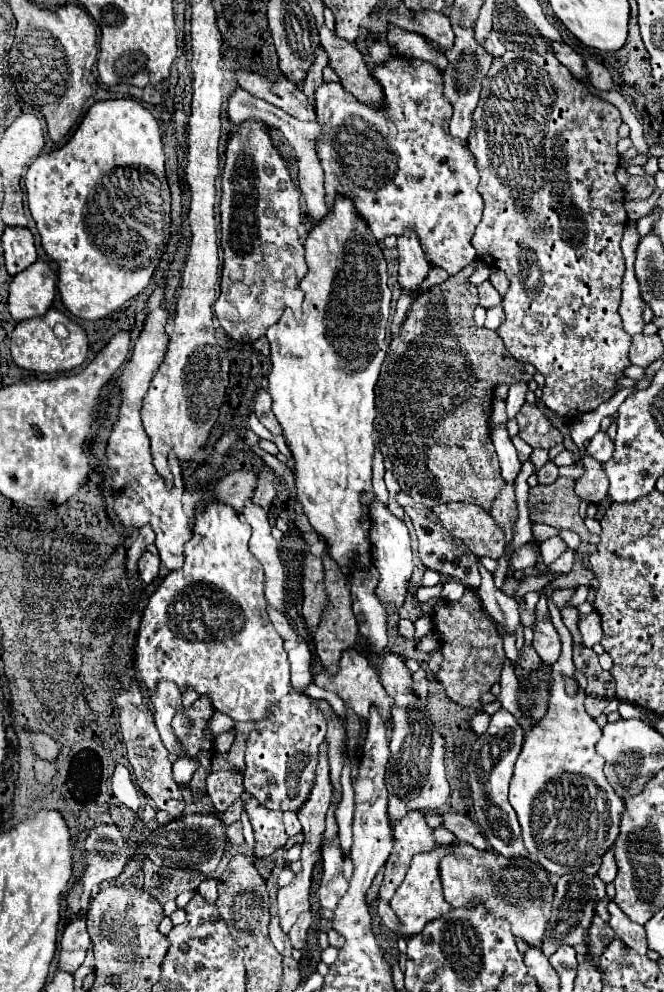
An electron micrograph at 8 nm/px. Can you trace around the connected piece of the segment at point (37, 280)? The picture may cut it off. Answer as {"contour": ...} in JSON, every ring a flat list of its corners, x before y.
{"contour":[[43,260,13,276,7,300,13,320,21,322,43,316,55,298,55,282,55,272]]}

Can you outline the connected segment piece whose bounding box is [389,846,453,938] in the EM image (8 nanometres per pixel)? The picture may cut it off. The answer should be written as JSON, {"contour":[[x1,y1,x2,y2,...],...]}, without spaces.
{"contour":[[435,846,431,852,421,852,413,856,411,868,403,880,403,884,397,888,395,896,391,898,389,906,395,910,395,914,401,920,401,936,409,938,413,934,419,934,427,922,433,922,447,914,453,906,443,898,443,884,439,874,441,860,451,852,451,846]]}

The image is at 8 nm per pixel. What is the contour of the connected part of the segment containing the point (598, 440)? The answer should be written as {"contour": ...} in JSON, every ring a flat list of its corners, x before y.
{"contour":[[599,430,599,432,591,438,591,442,589,442,589,446,587,446,587,452,589,452,597,462,607,462,607,460,611,458,611,454,613,454,613,440,609,438,607,432]]}

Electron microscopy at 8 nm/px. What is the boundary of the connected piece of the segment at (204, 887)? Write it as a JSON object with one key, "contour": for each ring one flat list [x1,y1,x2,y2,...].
{"contour":[[207,878,199,884,197,892,207,900,207,902,215,902,217,900,217,882,213,878]]}

